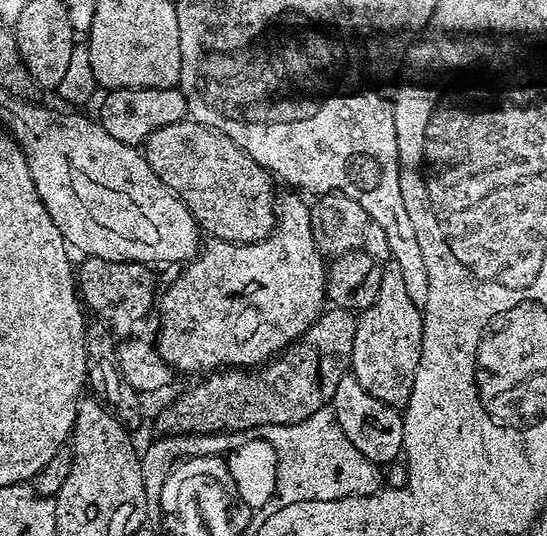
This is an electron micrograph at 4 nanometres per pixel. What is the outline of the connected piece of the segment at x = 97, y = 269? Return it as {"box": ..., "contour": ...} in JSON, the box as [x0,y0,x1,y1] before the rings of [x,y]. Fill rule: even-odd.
{"box":[77,256,157,335],"contour":[[[84,256],[83,266],[77,269],[77,288],[80,298],[85,302],[86,308],[91,309],[98,320],[104,321],[109,326],[111,332],[116,335],[134,334],[135,328],[147,317],[147,312],[152,312],[153,306],[157,301],[157,289],[155,293],[155,277],[146,264],[141,262],[109,262],[105,259]]]}

